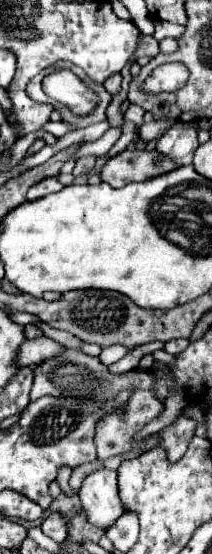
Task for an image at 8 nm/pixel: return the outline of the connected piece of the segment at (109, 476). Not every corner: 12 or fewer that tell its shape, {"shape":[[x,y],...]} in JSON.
{"shape":[[116,471],[88,473],[78,491],[88,521],[110,527],[122,513]]}

